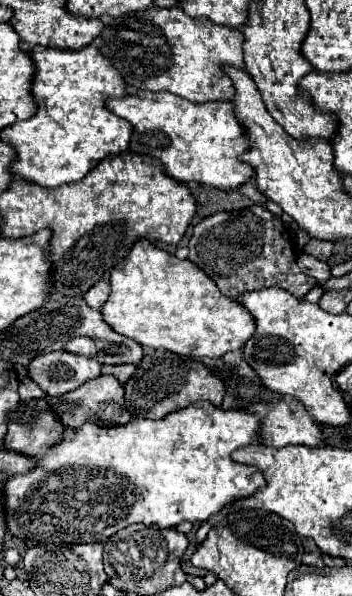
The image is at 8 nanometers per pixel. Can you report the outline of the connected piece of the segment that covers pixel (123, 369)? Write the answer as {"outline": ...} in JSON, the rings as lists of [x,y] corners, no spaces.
{"outline":[[[103,366],[103,374],[113,374],[121,384],[129,380],[129,376],[135,372],[135,366]]]}

